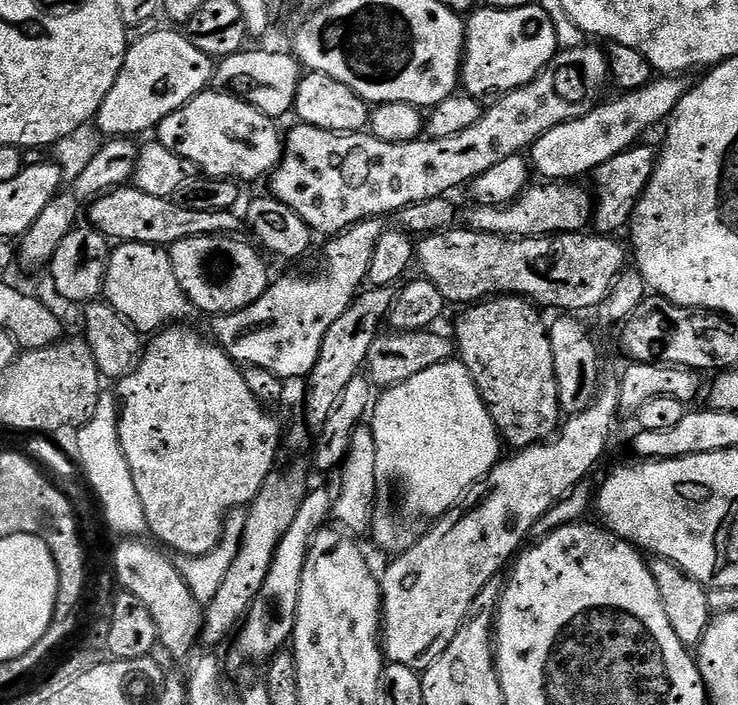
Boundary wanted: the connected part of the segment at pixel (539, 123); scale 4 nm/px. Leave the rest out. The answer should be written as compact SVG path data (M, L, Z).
M603 47L566 48L557 51L543 72L530 83L513 92L503 93L485 107L483 118L474 122L474 126L462 130L462 134L450 134L450 138L386 142L367 131L331 132L318 126L297 123L296 128L286 132L280 162L270 173L270 192L277 200L293 208L312 227L313 233L320 235L321 232L324 238L331 238L363 220L384 218L387 212L398 214L412 204L448 196L455 188L469 185L471 180L478 178L478 174L486 174L490 166L498 166L498 162L505 158L519 156L531 149L532 143L542 138L546 130L554 130L554 126L562 126L562 122L589 116L605 99L607 88L610 88L610 73Z

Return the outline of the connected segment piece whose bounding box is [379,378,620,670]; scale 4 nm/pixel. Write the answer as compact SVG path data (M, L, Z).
M612 378L612 380L605 379L600 385L600 393L596 395L596 401L592 403L586 410L569 415L563 421L562 427L559 429L558 438L545 440L542 444L535 444L529 448L521 448L511 453L512 457L501 459L496 467L484 477L480 483L475 484L469 492L464 495L464 499L452 509L451 512L439 517L435 521L436 524L420 541L417 542L413 548L408 548L388 569L385 570L384 576L379 577L380 594L382 597L382 647L384 649L385 657L391 663L401 664L402 666L410 666L417 670L429 668L435 660L440 657L442 650L446 650L446 646L450 646L450 642L454 642L454 634L458 634L461 624L468 616L470 606L474 602L474 598L478 598L478 594L485 588L492 580L497 579L501 574L500 567L511 561L525 547L524 539L529 539L532 528L538 523L552 508L563 500L569 492L573 492L575 488L581 487L585 483L584 479L591 474L596 468L596 463L604 456L604 451L608 448L608 439L612 436L612 427L616 424L616 416L620 412L620 382L619 379Z

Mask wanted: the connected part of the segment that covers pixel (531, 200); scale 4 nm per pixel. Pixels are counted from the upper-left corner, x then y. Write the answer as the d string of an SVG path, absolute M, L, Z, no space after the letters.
M539 182L524 189L514 202L482 206L476 204L465 214L463 227L470 232L485 232L495 236L523 238L525 236L554 236L557 232L584 232L594 220L594 196L579 188L576 182Z

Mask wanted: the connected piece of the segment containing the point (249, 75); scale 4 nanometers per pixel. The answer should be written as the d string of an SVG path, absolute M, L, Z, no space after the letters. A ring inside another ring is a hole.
M245 50L223 57L215 65L211 87L229 92L247 104L253 104L262 114L281 118L293 111L296 106L296 95L300 86L302 65L291 51L288 52L251 52Z

